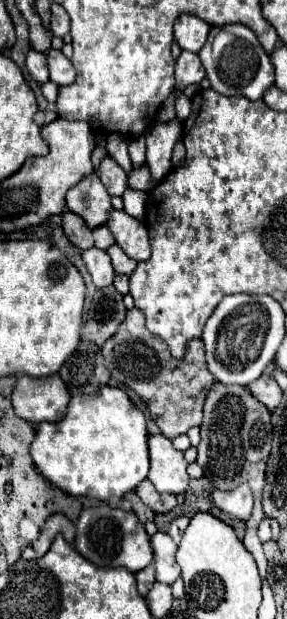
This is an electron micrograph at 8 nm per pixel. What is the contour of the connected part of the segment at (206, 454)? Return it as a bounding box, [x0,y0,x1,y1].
[197,382,271,578]

